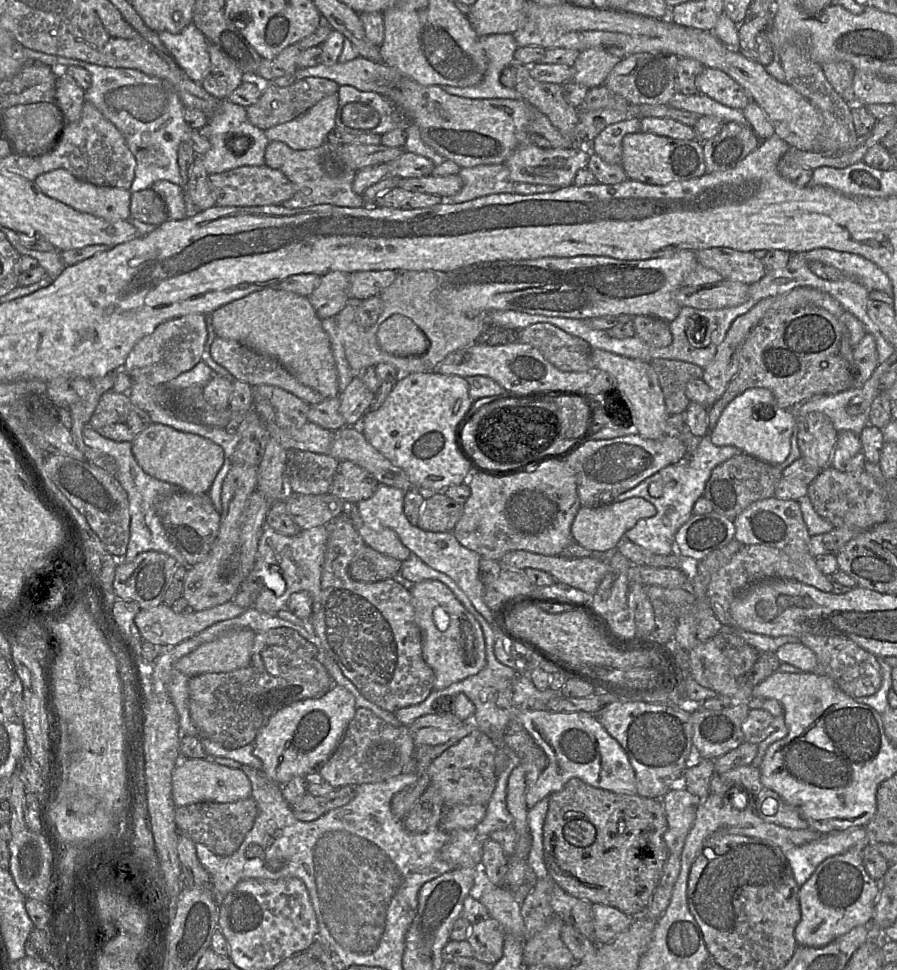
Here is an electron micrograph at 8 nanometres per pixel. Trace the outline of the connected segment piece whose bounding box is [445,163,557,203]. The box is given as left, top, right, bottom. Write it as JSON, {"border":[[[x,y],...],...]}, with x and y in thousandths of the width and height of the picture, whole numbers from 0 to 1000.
{"border":[[[561,168],[514,173],[511,179],[516,192],[511,199],[496,207],[516,209],[555,199],[588,201],[621,196],[619,192],[571,188],[566,186],[566,175]]]}

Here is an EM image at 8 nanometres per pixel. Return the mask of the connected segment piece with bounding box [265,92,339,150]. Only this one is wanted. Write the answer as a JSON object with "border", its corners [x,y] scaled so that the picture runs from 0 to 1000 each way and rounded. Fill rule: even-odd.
{"border":[[[371,96],[329,123],[295,134],[300,145],[312,145],[328,155],[357,152],[375,131],[377,96]]]}

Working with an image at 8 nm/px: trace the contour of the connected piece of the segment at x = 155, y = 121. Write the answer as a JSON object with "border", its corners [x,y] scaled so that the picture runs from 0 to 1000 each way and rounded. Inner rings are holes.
{"border":[[[20,44],[19,59],[26,63],[42,62],[54,68],[62,68],[64,72],[81,67],[99,73],[103,85],[99,92],[94,94],[96,103],[133,134],[152,163],[151,182],[144,196],[146,199],[168,195],[178,186],[205,193],[197,163],[201,148],[213,144],[214,132],[205,124],[206,109],[187,85],[153,71],[117,69],[91,62],[68,61]]]}

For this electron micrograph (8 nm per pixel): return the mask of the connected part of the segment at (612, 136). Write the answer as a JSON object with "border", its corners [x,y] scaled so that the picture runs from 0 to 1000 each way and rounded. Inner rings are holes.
{"border":[[[702,121],[680,128],[661,143],[662,158],[679,169],[692,169],[696,140],[712,135],[713,121]]]}

